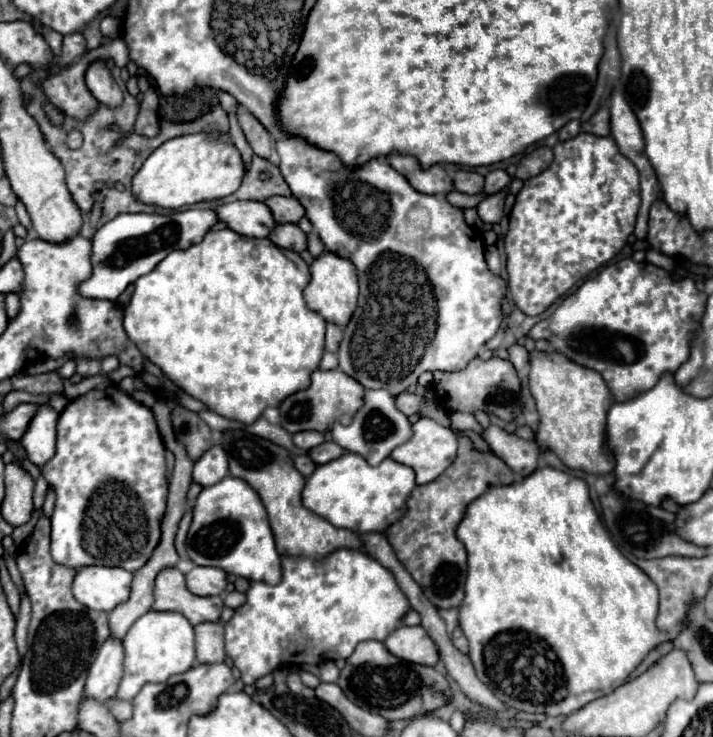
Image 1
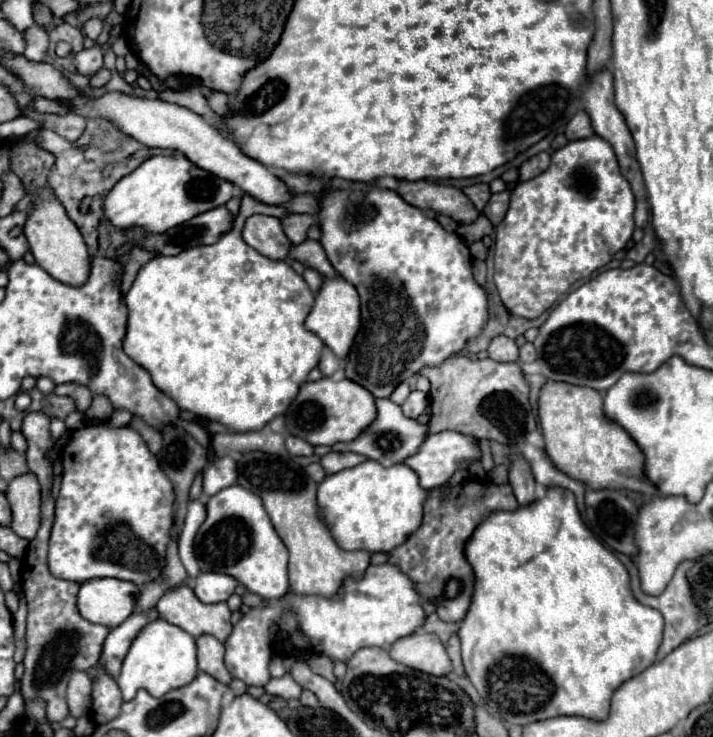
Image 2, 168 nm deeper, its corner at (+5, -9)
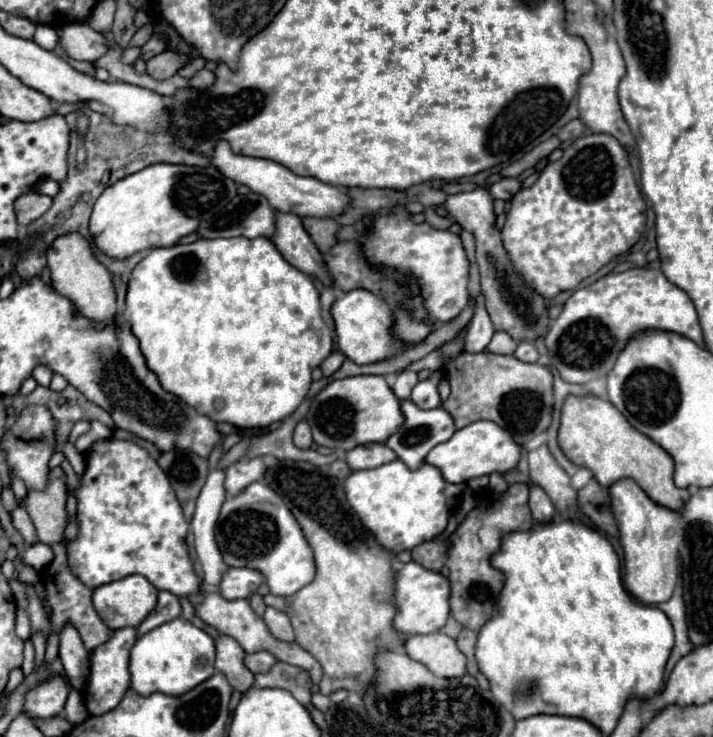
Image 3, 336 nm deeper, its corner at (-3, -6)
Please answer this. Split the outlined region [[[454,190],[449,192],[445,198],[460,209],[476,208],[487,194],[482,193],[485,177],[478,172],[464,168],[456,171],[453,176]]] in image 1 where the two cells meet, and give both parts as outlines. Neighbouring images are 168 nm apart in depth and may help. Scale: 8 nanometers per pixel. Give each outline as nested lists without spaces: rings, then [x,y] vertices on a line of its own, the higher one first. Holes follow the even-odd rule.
[[[464,168],[456,171],[453,176],[454,189],[458,192],[477,195],[482,193],[485,177],[478,172]]]
[[[454,189],[453,191],[449,192],[449,194],[445,196],[445,198],[453,206],[456,206],[457,208],[460,209],[465,209],[476,208],[476,206],[478,206],[479,203],[482,202],[484,198],[488,198],[488,195],[484,193],[480,193],[477,195],[469,195],[458,192],[457,190]]]

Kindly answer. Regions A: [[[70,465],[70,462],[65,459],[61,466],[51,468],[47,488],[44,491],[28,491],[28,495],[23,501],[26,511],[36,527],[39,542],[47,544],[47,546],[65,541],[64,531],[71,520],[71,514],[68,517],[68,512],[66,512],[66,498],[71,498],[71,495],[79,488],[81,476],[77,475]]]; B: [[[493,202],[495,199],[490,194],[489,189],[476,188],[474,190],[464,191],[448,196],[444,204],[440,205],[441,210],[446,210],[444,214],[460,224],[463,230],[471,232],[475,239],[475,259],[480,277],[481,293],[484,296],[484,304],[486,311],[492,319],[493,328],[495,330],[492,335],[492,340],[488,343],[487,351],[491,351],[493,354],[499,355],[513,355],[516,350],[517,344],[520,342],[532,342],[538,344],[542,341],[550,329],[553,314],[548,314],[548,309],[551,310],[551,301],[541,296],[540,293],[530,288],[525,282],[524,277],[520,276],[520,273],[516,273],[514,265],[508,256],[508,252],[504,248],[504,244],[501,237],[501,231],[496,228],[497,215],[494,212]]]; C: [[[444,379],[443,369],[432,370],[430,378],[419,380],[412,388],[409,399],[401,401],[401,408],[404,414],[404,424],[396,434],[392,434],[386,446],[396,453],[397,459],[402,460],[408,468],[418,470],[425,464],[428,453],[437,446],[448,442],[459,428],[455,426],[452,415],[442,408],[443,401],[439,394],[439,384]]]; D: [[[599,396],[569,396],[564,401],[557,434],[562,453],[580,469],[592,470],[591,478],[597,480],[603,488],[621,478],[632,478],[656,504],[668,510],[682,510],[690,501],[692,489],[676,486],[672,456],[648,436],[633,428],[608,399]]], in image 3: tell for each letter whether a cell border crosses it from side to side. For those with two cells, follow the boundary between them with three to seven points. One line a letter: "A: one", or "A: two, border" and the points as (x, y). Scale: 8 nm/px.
A: two, border (60, 467), (65, 473), (67, 490), (70, 495)
B: two, border (495, 331), (505, 331), (519, 342)
C: two, border (408, 399), (423, 408), (440, 406)
D: one

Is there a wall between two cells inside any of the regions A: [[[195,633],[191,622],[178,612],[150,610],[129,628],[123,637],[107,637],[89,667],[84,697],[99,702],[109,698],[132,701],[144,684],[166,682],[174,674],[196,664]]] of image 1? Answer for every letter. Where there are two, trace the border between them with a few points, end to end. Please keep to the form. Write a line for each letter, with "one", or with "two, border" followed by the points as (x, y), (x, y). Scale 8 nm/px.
A: two, border (122, 639), (121, 645), (124, 651), (123, 672), (115, 692), (116, 696)

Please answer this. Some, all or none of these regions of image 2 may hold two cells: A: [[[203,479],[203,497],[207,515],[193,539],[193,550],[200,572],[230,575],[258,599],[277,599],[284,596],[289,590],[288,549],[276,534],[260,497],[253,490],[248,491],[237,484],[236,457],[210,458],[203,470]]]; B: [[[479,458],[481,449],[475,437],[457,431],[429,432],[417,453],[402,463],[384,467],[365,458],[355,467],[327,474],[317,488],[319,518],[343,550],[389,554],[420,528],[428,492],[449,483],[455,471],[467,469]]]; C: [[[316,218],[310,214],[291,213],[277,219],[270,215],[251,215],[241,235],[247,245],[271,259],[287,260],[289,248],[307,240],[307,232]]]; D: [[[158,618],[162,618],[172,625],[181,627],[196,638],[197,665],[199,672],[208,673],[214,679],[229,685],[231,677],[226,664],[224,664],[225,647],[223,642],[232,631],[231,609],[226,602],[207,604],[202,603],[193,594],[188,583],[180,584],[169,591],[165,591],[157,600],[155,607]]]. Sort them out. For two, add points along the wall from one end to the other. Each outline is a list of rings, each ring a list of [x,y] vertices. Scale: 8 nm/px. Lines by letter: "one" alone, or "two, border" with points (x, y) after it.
A: two, border (236, 484), (225, 486), (204, 499)
B: two, border (403, 461), (417, 476), (418, 483), (427, 492)
C: two, border (279, 219), (283, 233), (293, 244)
D: two, border (196, 638), (200, 634), (206, 633), (212, 634), (222, 642)

